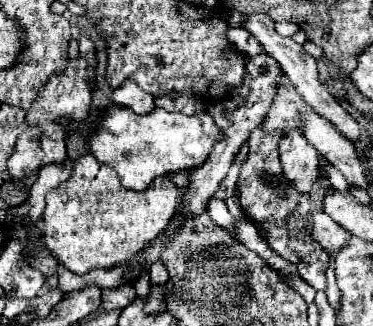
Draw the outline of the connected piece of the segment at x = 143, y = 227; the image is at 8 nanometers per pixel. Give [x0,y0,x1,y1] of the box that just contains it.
[43,153,179,276]

